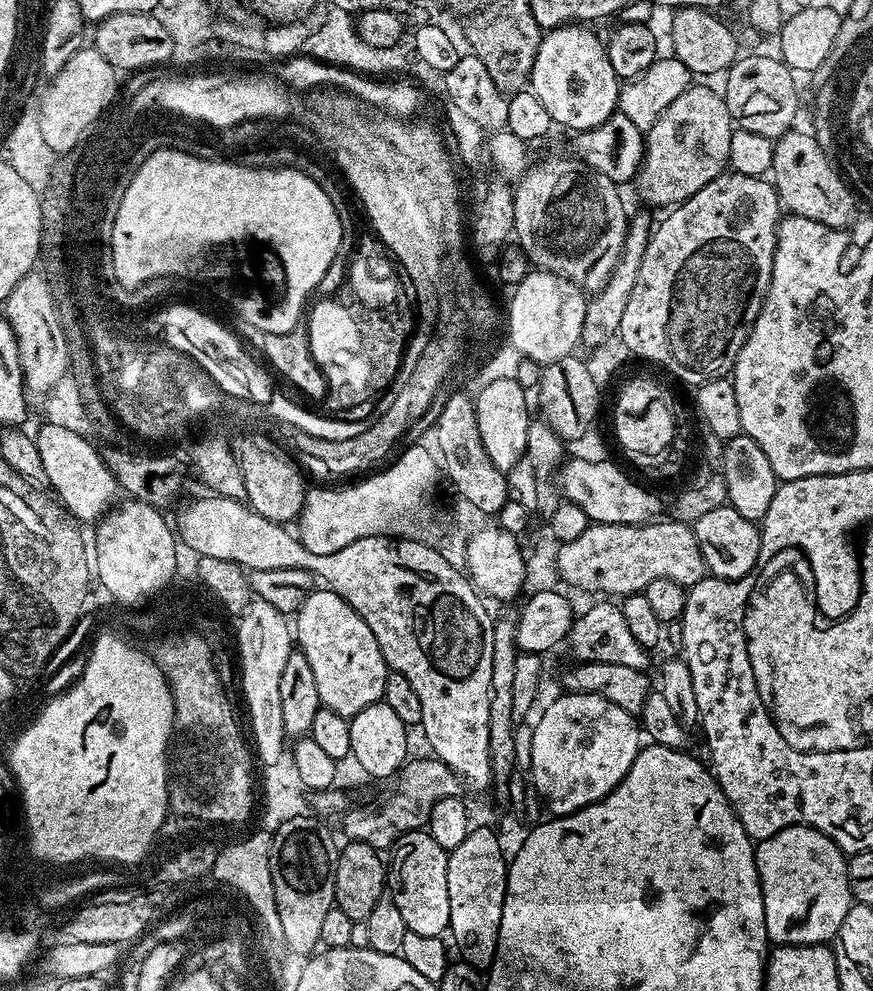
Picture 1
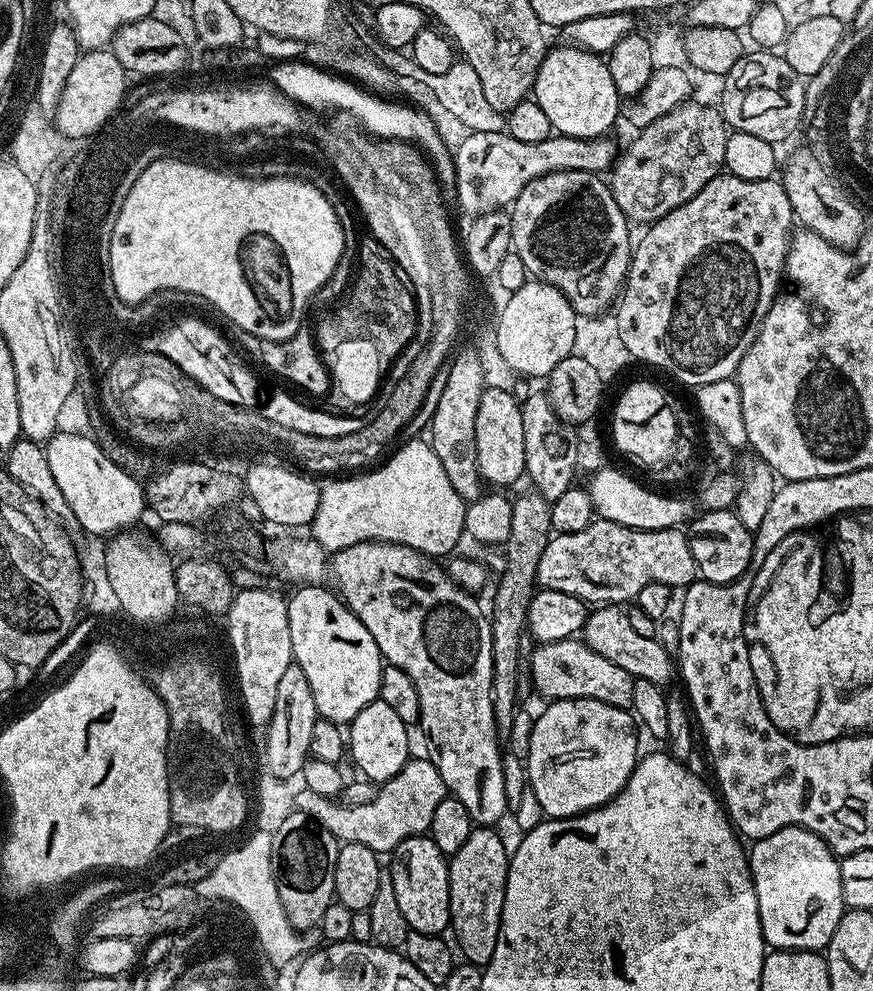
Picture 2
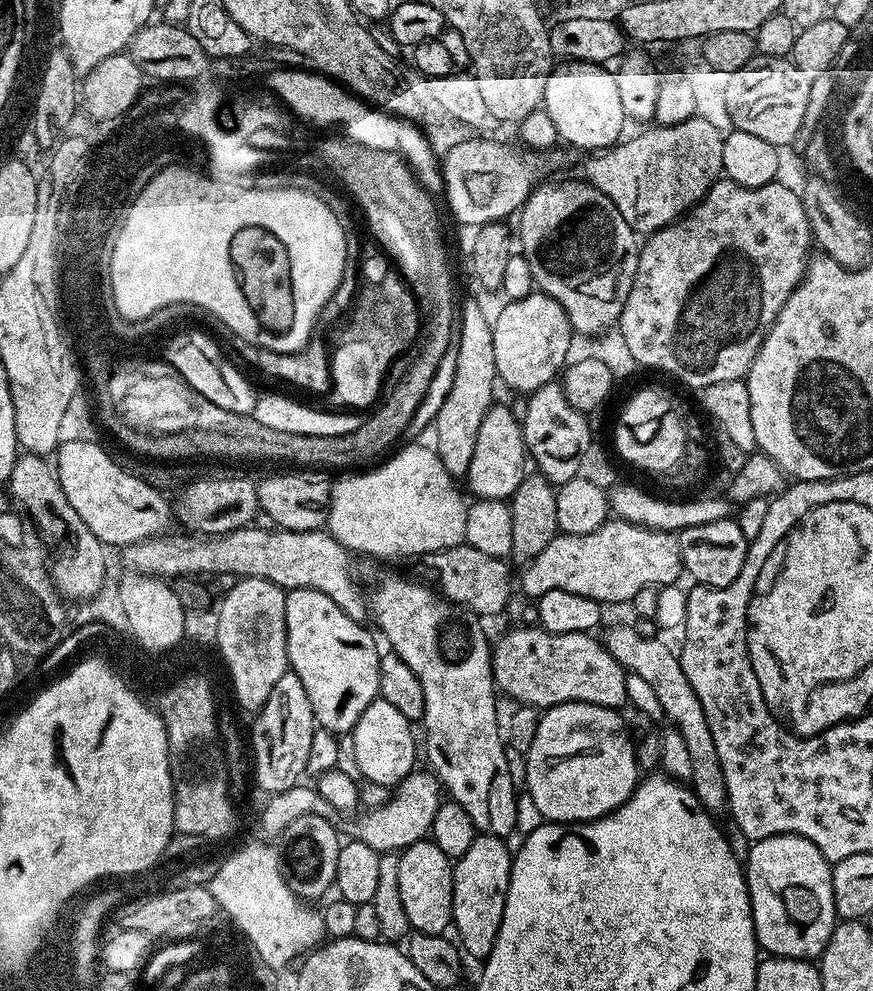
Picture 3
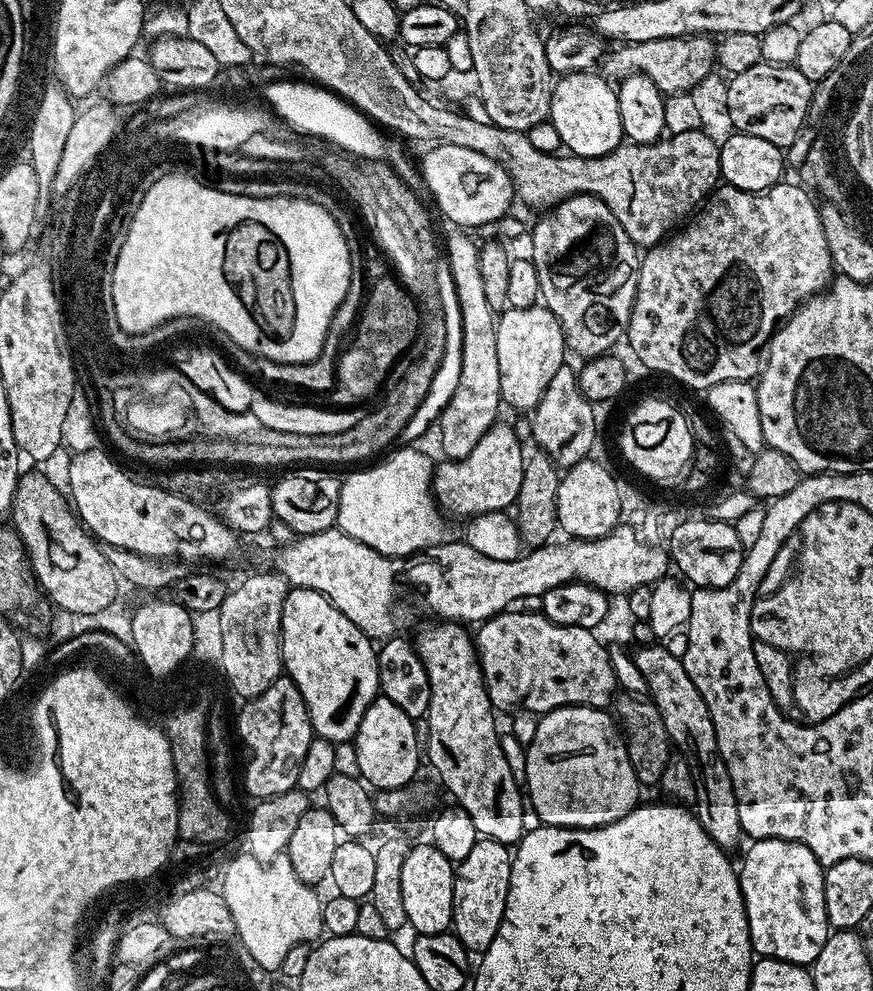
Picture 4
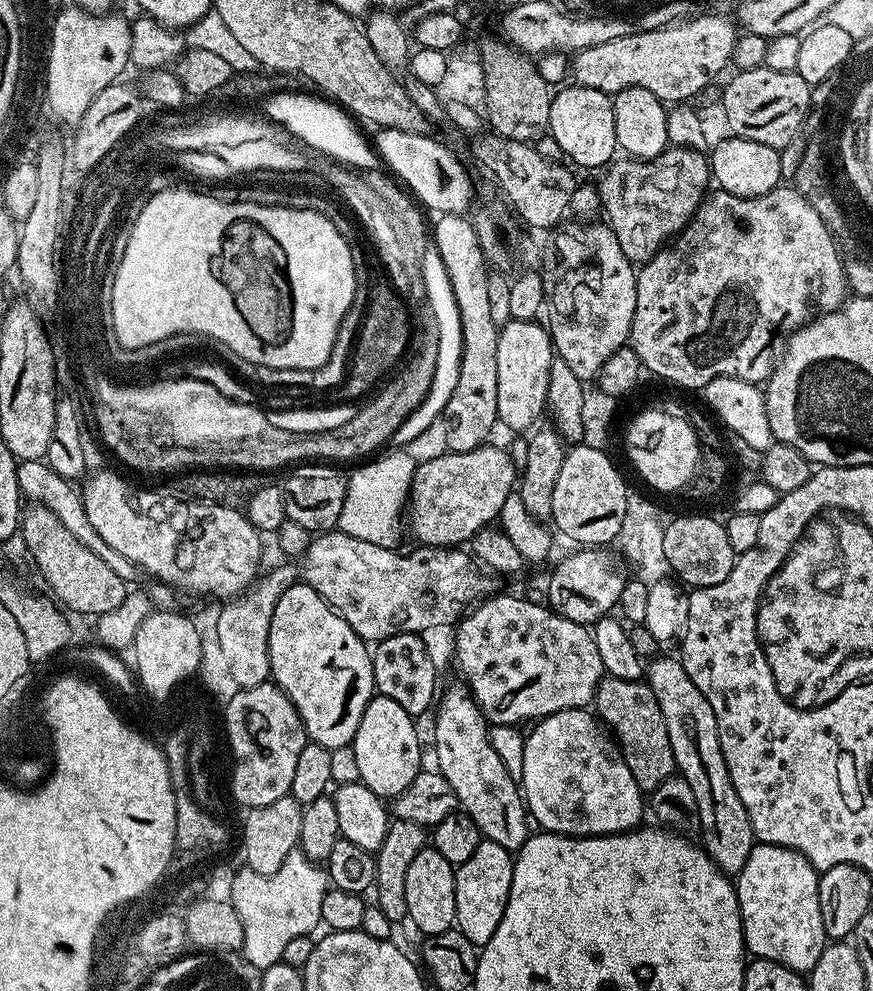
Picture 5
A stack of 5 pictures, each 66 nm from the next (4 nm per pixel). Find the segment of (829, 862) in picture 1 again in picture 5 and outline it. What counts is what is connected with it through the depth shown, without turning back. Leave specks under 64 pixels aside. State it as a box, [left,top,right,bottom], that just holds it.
[734,843,826,974]

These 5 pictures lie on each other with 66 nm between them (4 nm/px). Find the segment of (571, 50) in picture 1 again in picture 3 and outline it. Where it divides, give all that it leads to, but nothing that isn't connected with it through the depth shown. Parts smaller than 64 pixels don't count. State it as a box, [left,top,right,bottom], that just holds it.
[543,60,626,150]

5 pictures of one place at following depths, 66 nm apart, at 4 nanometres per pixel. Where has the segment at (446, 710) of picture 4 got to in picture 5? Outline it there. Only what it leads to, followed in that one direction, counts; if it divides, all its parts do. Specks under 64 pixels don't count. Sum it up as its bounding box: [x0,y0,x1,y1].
[436,682,530,850]

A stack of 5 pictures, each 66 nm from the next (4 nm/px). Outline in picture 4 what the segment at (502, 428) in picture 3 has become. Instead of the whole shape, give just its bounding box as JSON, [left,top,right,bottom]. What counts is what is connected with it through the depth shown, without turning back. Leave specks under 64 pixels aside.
[432,422,526,518]

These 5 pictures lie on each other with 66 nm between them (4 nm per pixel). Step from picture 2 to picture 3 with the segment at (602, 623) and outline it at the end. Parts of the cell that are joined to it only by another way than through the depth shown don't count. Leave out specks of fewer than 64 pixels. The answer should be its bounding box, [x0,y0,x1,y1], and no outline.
[602,623,728,814]

